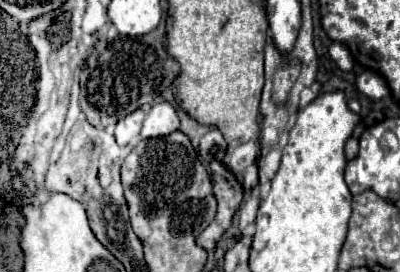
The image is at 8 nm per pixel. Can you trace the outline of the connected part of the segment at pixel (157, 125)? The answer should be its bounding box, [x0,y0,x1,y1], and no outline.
[142,101,180,139]

